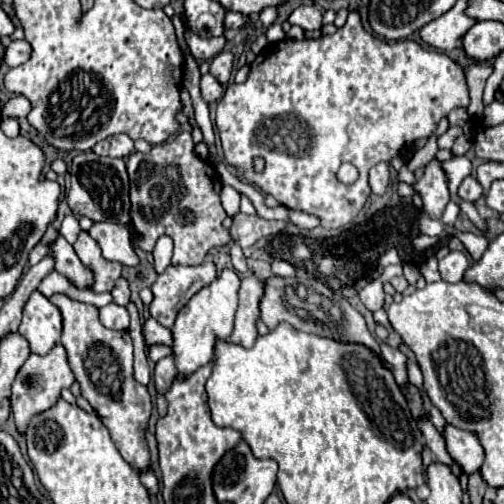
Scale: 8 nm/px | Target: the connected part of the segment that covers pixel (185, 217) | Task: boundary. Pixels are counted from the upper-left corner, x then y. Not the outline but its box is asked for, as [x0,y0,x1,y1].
[127,131,231,265]

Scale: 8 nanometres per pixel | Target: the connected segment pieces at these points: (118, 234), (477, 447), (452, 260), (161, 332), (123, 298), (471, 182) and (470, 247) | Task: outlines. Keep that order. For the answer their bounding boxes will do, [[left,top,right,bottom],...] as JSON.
[[89,223,139,267],[443,425,485,475],[439,251,469,283],[143,319,171,347],[111,277,129,307],[459,175,483,201],[457,233,489,261]]

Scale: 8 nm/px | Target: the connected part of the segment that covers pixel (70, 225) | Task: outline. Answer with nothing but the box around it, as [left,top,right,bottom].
[59,215,81,243]

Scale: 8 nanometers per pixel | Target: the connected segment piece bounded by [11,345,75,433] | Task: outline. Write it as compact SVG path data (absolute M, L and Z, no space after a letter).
M55 345L45 357L41 355L29 355L29 359L23 363L23 367L17 373L17 379L13 383L13 395L11 395L11 407L13 407L13 417L17 423L17 431L25 433L29 421L37 415L43 413L45 409L51 409L57 405L61 391L69 389L75 383L75 377L69 369L67 363L67 353L63 345Z

